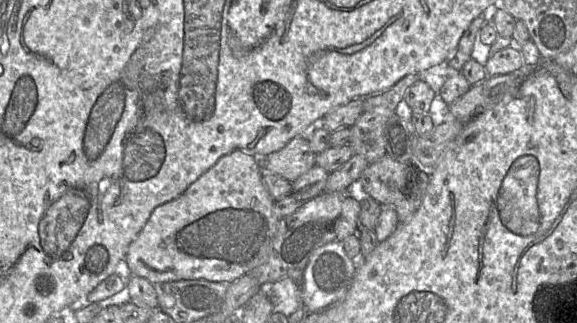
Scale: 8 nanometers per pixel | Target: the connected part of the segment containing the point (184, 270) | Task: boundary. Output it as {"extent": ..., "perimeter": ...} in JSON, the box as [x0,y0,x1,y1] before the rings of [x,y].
{"extent":[125,151,280,284],"perimeter":[[[234,151],[221,157],[210,169],[208,169],[195,182],[193,182],[179,197],[158,206],[153,210],[147,223],[137,238],[129,245],[125,261],[132,274],[145,278],[151,284],[200,279],[230,284],[242,276],[247,275],[253,269],[267,260],[272,250],[273,240],[277,231],[279,220],[280,219],[276,217],[274,213],[274,200],[263,184],[263,169],[261,166],[261,161],[257,157],[244,152]]]}

